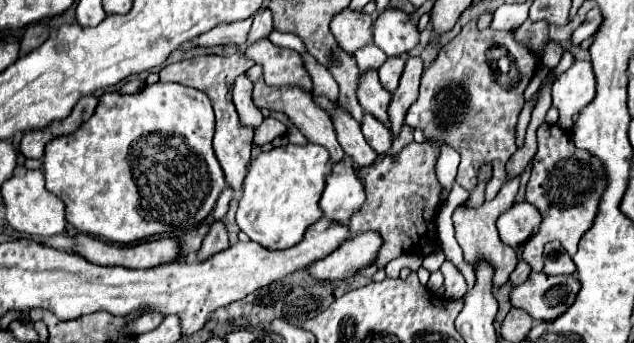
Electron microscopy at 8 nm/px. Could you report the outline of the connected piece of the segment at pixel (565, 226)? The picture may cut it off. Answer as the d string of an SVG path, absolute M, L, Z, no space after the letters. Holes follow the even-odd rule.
M543 123L537 129L539 149L533 157L531 177L527 183L527 201L535 205L543 217L539 231L523 245L523 259L531 265L533 271L543 269L543 247L549 241L561 241L569 255L577 253L577 243L593 225L597 217L597 207L601 193L607 187L607 177L603 163L585 149L575 147L571 133L563 131L559 125ZM567 161L567 167L559 167Z

